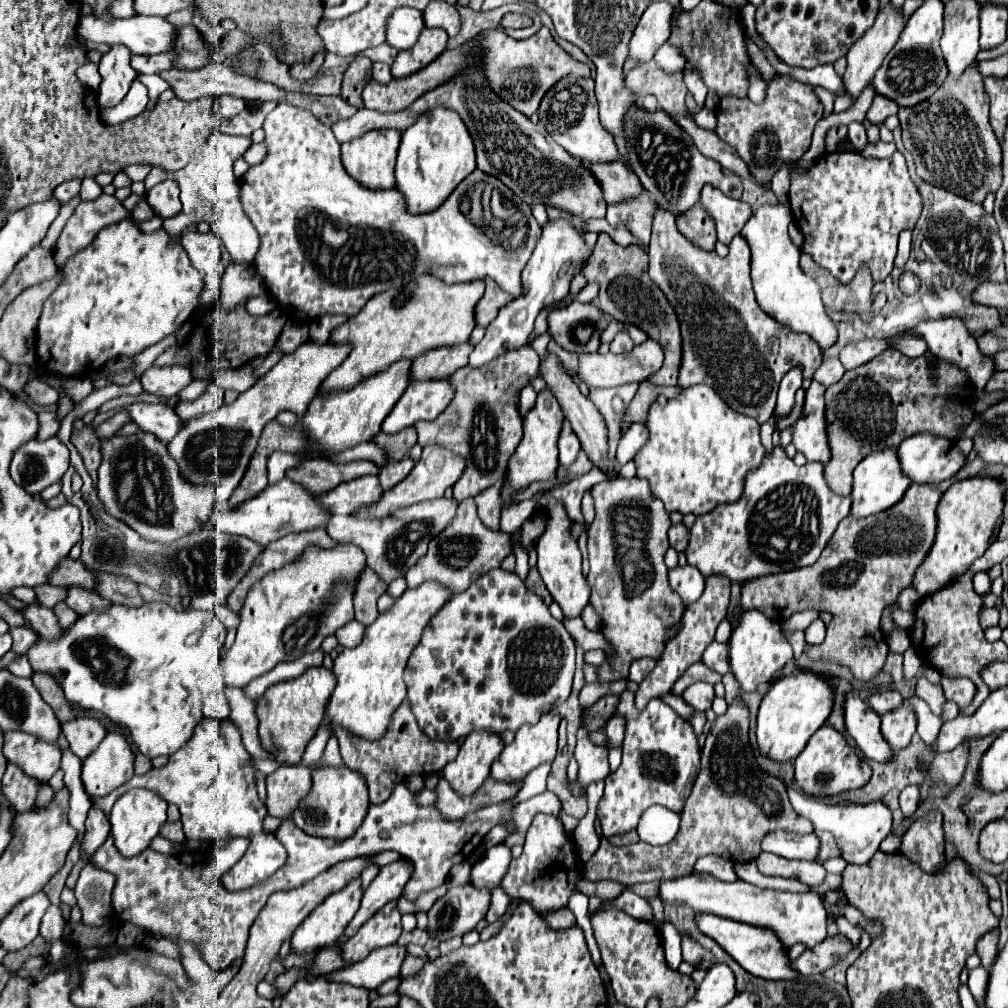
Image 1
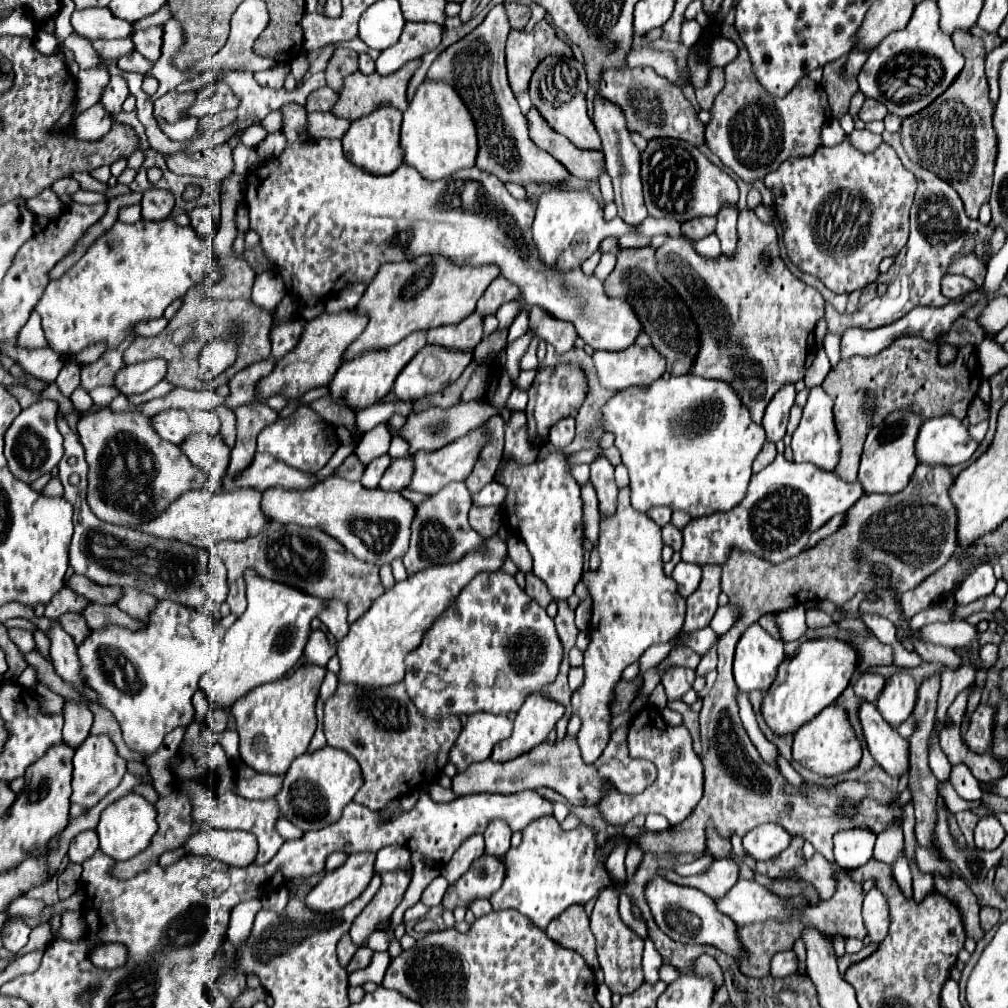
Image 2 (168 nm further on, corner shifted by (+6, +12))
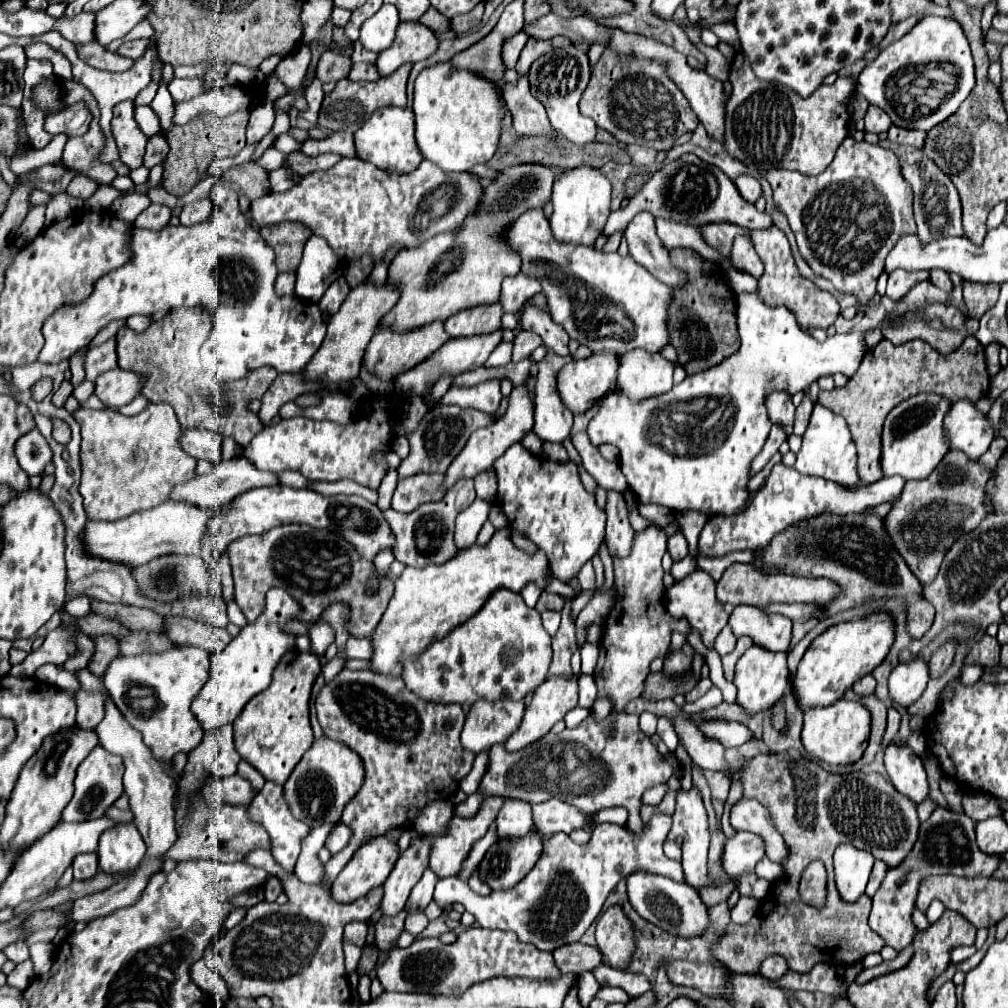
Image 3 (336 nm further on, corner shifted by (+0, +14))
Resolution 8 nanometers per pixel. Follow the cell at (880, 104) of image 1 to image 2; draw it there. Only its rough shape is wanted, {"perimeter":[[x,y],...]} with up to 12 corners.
{"perimeter":[[865,100],[859,118],[867,124],[887,116],[877,100]]}

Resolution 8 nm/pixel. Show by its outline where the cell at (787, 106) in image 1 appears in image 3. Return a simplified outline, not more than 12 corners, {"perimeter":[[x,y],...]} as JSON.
{"perimeter":[[731,62],[723,144],[817,176],[847,136],[849,78],[801,98]]}

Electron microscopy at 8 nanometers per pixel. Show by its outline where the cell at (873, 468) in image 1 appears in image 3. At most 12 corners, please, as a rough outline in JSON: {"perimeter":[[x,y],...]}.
{"perimeter":[[917,394],[883,426],[883,476],[927,478],[947,454],[949,402]]}

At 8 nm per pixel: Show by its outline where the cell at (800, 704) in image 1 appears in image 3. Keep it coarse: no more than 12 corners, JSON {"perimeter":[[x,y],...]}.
{"perimeter":[[887,614],[817,636],[791,682],[801,708],[841,700],[893,642]]}

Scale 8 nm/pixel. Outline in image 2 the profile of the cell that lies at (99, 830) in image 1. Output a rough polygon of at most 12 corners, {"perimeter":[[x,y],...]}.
{"perimeter":[[85,830],[71,840],[67,856],[83,864],[97,850],[95,830]]}

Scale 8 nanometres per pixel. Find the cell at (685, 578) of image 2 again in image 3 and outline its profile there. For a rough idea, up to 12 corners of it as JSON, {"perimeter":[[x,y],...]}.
{"perimeter":[[701,568],[667,588],[671,616],[687,618],[713,648],[729,614]]}

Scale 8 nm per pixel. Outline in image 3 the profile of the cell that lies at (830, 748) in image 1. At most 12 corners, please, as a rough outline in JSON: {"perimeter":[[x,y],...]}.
{"perimeter":[[837,700],[805,710],[801,742],[815,760],[851,766],[871,716]]}

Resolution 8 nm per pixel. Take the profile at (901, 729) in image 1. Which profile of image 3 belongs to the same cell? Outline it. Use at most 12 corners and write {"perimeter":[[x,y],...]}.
{"perimeter":[[901,662],[889,676],[889,696],[909,708],[921,698],[929,670]]}

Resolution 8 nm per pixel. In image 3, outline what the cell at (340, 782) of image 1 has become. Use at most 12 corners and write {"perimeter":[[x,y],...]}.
{"perimeter":[[323,738],[283,786],[293,816],[313,828],[339,822],[365,766]]}

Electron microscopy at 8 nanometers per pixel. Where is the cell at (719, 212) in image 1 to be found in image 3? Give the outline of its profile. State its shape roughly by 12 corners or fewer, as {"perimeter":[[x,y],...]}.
{"perimeter":[[747,232],[735,236],[729,260],[755,278],[763,262]]}

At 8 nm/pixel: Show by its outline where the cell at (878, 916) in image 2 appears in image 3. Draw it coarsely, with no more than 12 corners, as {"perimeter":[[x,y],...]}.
{"perimeter":[[937,806],[913,852],[873,896],[869,926],[895,950],[915,936],[919,882],[933,874],[993,876],[1001,856],[951,832]]}

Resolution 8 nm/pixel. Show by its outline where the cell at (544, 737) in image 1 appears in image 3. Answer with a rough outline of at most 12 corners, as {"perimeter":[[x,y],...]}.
{"perimeter":[[577,678],[545,680],[505,742],[509,752],[543,738],[577,706]]}

